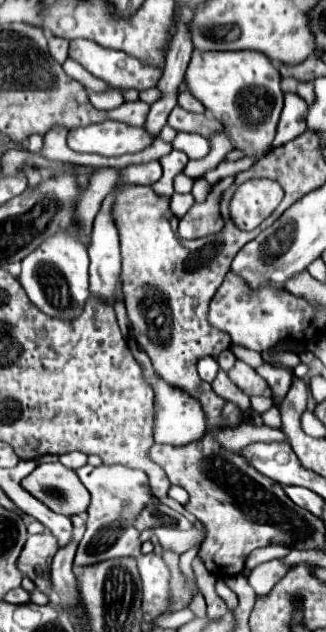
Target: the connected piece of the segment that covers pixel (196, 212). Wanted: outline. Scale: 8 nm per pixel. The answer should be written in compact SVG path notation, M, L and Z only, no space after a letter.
M234 175L224 177L216 185L212 185L208 197L202 203L194 203L190 211L180 219L180 237L182 239L198 239L210 233L218 233L222 229L222 217L218 211L218 201L224 189L234 183Z

